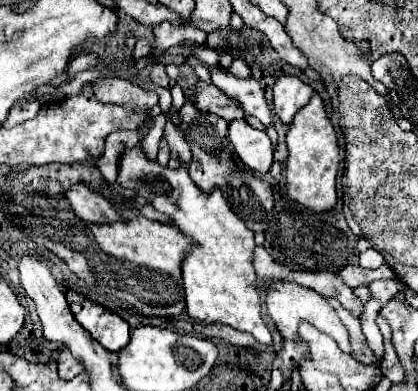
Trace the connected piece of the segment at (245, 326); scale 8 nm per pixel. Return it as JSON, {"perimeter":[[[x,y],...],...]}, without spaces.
{"perimeter":[[[140,144],[124,148],[120,154],[116,184],[124,190],[134,190],[136,200],[150,202],[158,212],[170,218],[170,224],[194,240],[196,246],[182,260],[188,316],[206,324],[228,324],[236,330],[250,332],[262,344],[272,344],[272,334],[262,320],[256,292],[256,272],[252,266],[252,250],[256,246],[254,232],[232,212],[222,190],[202,192],[190,180],[186,164],[164,168],[158,160],[150,160]]]}

